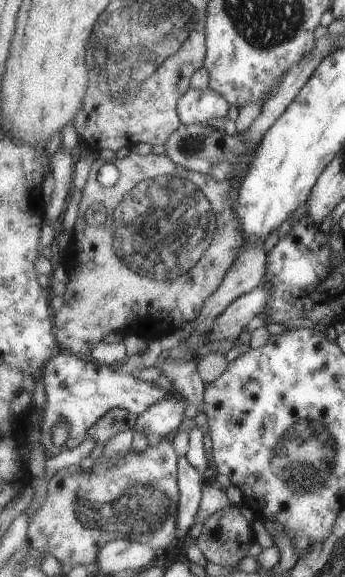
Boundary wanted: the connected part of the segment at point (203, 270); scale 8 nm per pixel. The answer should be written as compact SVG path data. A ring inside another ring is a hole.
M258 148L250 149L246 155L238 157L232 163L234 177L230 181L216 181L210 174L190 171L187 167L176 165L165 153L138 155L130 152L122 159L97 158L92 163L88 185L79 202L73 240L66 249L64 258L69 271L66 283L68 291L64 297L66 305L55 313L56 337L62 351L88 358L92 349L108 333L138 331L146 321L150 325L152 315L158 315L158 338L167 334L168 329L172 332L180 325L197 319L204 309L206 299L216 293L216 289L220 289L224 277L240 257L244 235L240 229L236 207L240 186L250 171ZM106 163L111 163L118 169L119 178L114 185L104 187L98 181L98 173ZM236 177L241 183L234 189L233 180ZM95 202L101 203L108 211L108 221L102 227L87 226L84 220L86 209Z

